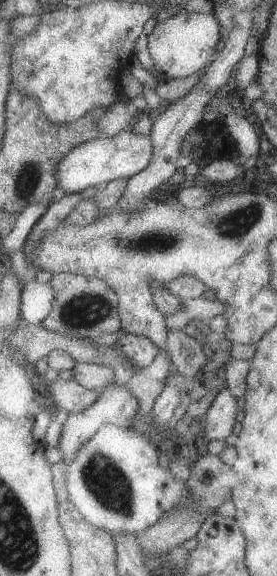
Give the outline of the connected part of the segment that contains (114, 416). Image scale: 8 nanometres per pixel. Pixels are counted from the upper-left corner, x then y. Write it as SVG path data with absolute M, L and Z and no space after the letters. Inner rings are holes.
M120 382L111 385L105 392L101 392L99 400L93 402L89 408L81 412L71 413L71 416L62 422L62 431L57 448L63 453L63 462L69 463L76 457L76 454L89 442L106 424L117 425L124 429L133 427L134 417L138 414L139 400L125 388Z

